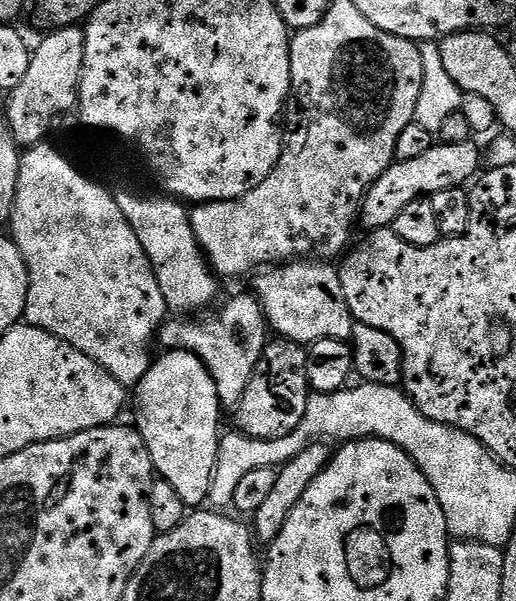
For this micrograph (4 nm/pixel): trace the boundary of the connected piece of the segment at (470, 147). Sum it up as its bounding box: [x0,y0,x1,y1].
[358,142,482,230]

